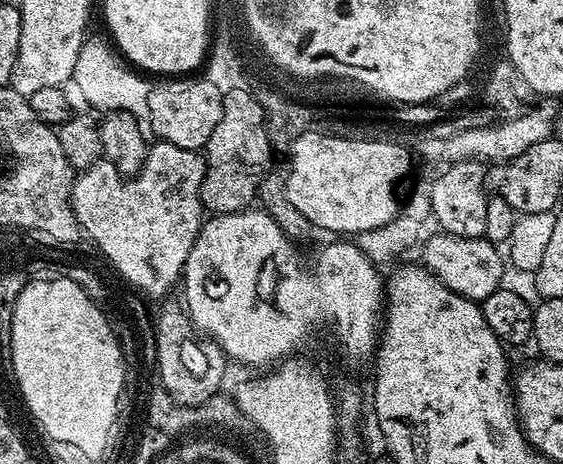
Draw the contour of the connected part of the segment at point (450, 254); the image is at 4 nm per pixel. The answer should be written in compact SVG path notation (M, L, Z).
M435 234L428 241L423 241L424 260L423 267L447 286L454 290L454 294L462 294L467 300L482 302L494 294L496 288L501 287L504 276L506 260L501 249L487 238L475 240L474 238L458 238L447 234Z

